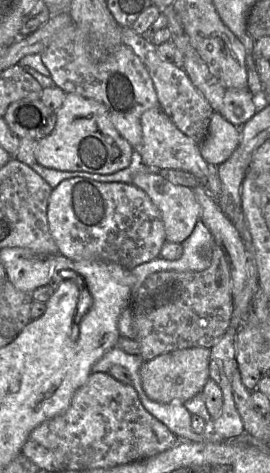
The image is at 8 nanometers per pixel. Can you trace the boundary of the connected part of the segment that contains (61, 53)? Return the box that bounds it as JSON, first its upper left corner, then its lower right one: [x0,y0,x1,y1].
[41,24,159,149]

